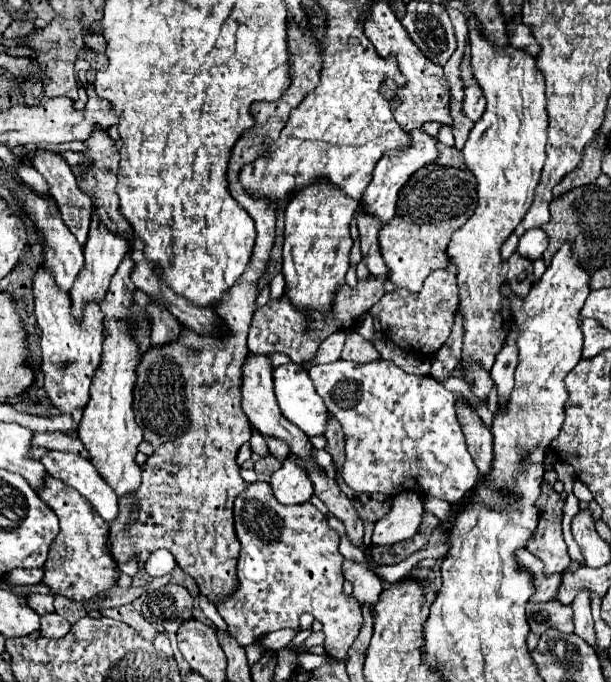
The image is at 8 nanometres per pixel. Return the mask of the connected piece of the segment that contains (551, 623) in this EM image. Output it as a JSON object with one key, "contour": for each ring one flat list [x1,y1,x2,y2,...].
{"contour":[[558,601,528,603,528,607,526,607,526,619,528,619,530,631,536,633,536,635,546,633,548,629,572,631,574,633,572,607,570,605,562,605]]}

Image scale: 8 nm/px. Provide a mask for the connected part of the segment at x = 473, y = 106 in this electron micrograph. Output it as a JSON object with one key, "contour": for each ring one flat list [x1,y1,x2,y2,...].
{"contour":[[470,85,464,89,466,97,464,97,464,103,462,103,462,111,468,119,472,121,478,121,486,109,486,99,484,99,484,93,480,89,480,85]]}

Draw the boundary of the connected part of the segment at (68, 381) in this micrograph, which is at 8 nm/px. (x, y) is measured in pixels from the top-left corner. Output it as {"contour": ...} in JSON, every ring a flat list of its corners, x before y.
{"contour":[[38,265,38,271,32,279,34,293,34,317,38,327,42,329,40,345,42,345,42,373,44,373,44,391,52,399,52,403,62,413,72,413,74,409,82,409,86,399,90,399,90,383,98,363,102,359,104,345,104,313,100,311,100,303,86,303,82,309,82,319,76,319,70,313,72,299,68,291,62,291,48,269]]}

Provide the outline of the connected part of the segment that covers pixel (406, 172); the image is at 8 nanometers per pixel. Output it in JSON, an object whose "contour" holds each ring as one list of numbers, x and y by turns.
{"contour":[[422,129,412,131,410,137,412,137,412,143,410,143,408,149,404,149,404,151,396,151,396,149,394,151,386,151,386,155,378,161,378,165,374,169,374,177,372,177,370,187,364,191,364,197,362,197,364,211,368,211,374,217,380,217,382,223,388,223,388,219,394,217,398,191,406,185,410,175,414,175,420,167,424,167,428,163,434,163,436,157,438,157,438,141,434,137,430,137]]}

